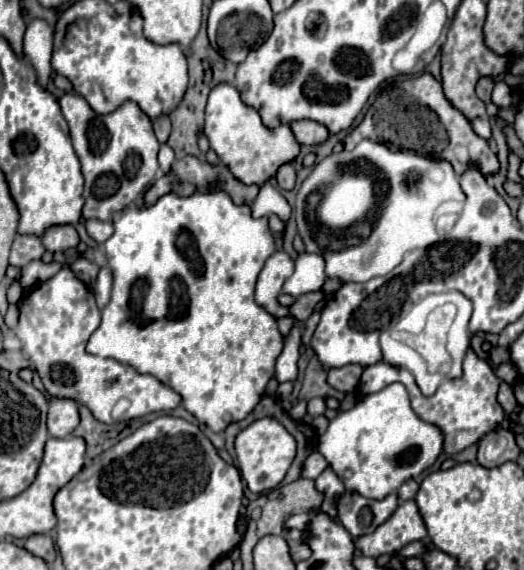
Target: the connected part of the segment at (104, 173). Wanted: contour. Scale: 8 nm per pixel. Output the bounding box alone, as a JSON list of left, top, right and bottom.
[60,93,160,221]

